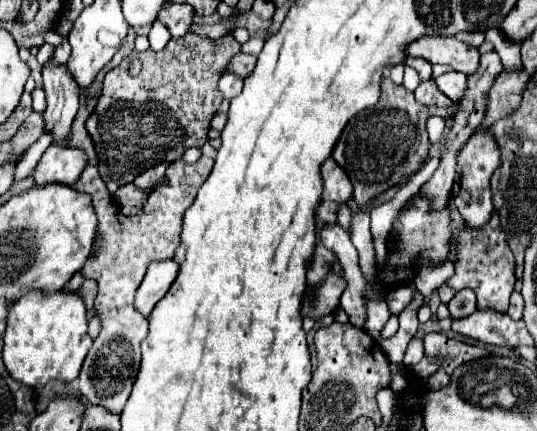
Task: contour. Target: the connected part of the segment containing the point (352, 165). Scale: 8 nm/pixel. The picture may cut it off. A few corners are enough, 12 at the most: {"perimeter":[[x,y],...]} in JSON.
{"perimeter":[[383,79],[377,105],[347,123],[333,151],[369,207],[415,175],[431,147],[427,119],[417,105]]}

